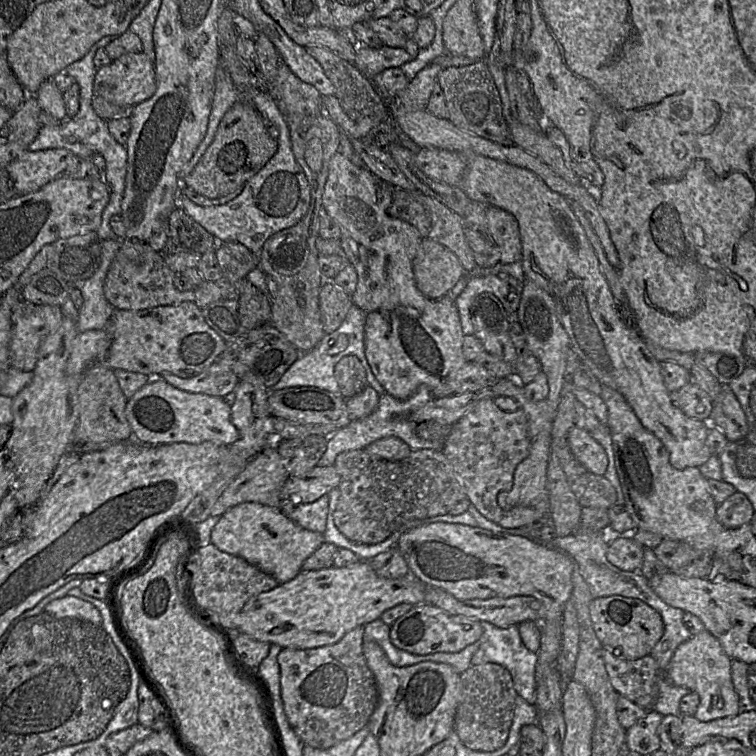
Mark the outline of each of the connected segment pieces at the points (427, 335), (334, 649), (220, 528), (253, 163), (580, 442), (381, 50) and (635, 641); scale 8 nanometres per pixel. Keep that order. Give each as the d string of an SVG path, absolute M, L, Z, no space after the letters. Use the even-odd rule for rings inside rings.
M340 152L335 153L329 160L327 172L322 205L327 215L339 224L343 255L358 276L356 289L350 297L353 305L366 313L365 356L380 385L394 398L406 400L420 389L429 389L432 392L446 382L497 382L499 379L484 367L464 357L462 347L465 335L458 310L450 295L432 300L417 288L413 261L422 238L415 227L389 214L388 210L393 201L390 187Z
M357 626L334 644L310 649L283 648L278 654L284 712L304 745L328 749L364 728L373 714L379 694L375 678L363 654L363 634L363 626Z
M242 503L226 511L211 531L210 543L220 551L237 556L273 577L278 584L294 579L300 572L303 562L323 543L323 534L306 530L291 519L281 509L259 503Z
M241 100L237 102L222 118L215 137L201 157L194 169L181 183L181 191L193 190L207 198L216 199L234 192L238 187L243 187L278 150L278 141L268 129L268 124L251 102Z
M576 426L567 436L567 443L573 456L591 473L604 475L608 467L608 457L604 448L591 433Z
M356 41L356 58L354 64L368 78L391 68L400 68L411 62L414 57L404 48L381 46L371 48Z
M620 595L595 598L589 606L593 629L603 646L611 646L615 656L636 660L650 655L664 633L661 615L651 606L636 598Z

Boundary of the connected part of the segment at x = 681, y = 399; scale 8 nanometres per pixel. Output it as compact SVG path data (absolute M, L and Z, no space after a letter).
M688 383L674 393L674 404L688 417L709 422L714 400L699 386Z

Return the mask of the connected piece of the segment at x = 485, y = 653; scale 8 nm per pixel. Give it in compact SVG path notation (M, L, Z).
M482 623L482 626L484 631L478 640L479 647L471 658L471 666L492 663L504 667L512 677L513 686L518 697L528 702L535 702L537 653L531 652L525 647L517 625L505 629L498 628L490 623Z

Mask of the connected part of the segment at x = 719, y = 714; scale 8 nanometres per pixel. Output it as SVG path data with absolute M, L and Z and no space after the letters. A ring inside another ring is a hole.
M703 631L692 635L676 648L665 670L665 678L673 685L686 687L699 695L699 705L693 715L696 719L711 721L732 717L740 709L731 679L731 661L719 641L708 631Z

